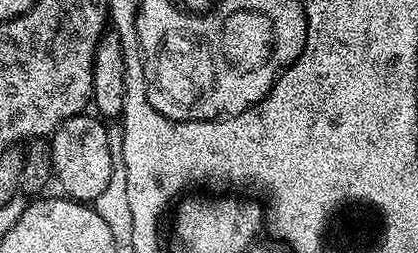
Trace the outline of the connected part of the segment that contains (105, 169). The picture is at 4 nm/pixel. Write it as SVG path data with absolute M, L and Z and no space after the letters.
M98 116L70 117L51 134L51 158L53 177L64 194L72 201L94 203L105 191L111 178L111 152L107 138L107 125Z

